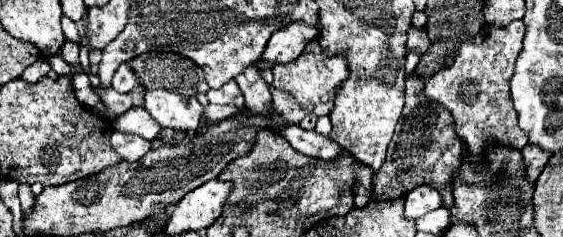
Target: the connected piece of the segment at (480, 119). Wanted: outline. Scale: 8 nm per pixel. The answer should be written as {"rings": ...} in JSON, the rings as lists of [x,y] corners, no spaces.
{"rings":[[[513,21],[503,29],[485,25],[477,35],[461,39],[457,47],[447,53],[453,63],[441,65],[439,71],[425,83],[425,97],[429,101],[437,101],[451,113],[455,133],[465,145],[475,169],[481,165],[481,155],[485,153],[483,147],[499,143],[521,151],[527,145],[527,135],[517,127],[517,113],[509,91],[509,79],[513,75],[513,63],[521,51],[523,35],[523,21]]]}

